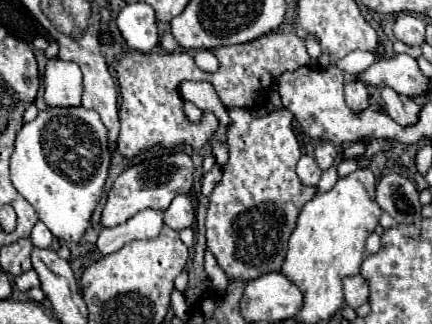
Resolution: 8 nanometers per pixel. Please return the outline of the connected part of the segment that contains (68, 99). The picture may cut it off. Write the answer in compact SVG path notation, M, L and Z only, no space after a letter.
M51 58L45 64L43 74L45 102L47 106L79 106L83 84L81 68L75 62Z

